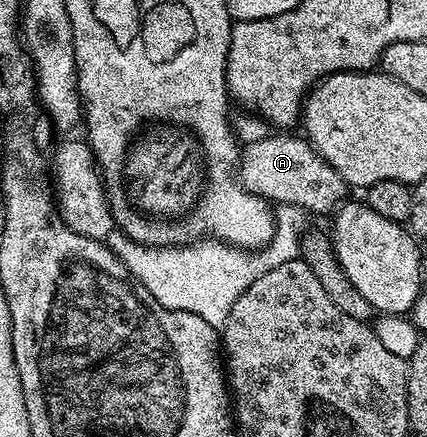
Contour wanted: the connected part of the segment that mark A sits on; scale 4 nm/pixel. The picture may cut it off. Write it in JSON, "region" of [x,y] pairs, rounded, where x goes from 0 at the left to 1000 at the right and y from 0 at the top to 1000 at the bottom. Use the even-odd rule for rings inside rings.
{"region":[[[691,304],[635,307],[644,309],[625,309],[618,318],[597,318],[581,336],[576,330],[567,339],[555,384],[560,421],[595,446],[642,460],[646,467],[674,465],[689,474],[705,474],[731,494],[766,490],[773,494],[815,453],[817,421],[803,412],[799,396],[789,396],[789,387],[780,387],[780,378],[770,378],[770,368],[761,368],[761,359],[747,355],[717,316],[698,318],[696,311],[681,309]]]}

